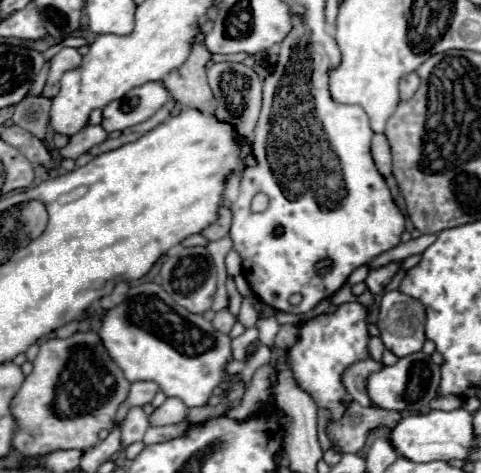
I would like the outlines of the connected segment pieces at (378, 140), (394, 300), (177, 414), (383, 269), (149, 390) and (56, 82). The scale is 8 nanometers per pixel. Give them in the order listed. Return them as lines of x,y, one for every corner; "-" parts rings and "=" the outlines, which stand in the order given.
374,134
372,138
372,158
376,162
376,168
382,176
390,176
392,172
392,154
390,144
384,134
=
386,292
380,302
378,330
384,346
396,356
410,356
422,350
424,306
402,292
=
168,398
160,408
156,408
148,416
150,426
170,426
184,420
186,420
186,406
178,398
=
388,262
384,266
378,266
374,270
370,270
368,278
366,278
366,286
372,294
382,294
386,284
396,276
396,272
400,270
402,262
=
132,382
130,392
128,392
128,404
130,406
148,404
148,402
152,402
156,392
158,392
158,384
156,382
=
62,48
52,60
50,60
50,70
48,70
48,82
42,90
44,96
52,98
60,90
60,78
64,72
80,66
82,54
76,48

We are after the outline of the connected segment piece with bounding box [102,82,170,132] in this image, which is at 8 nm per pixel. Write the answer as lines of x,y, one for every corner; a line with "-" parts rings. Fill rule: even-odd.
146,82
138,88
132,88
128,94
136,94
136,96
114,100
104,108
102,128
106,132
116,132
116,130
122,132
130,126
148,120
170,98
170,92
162,82

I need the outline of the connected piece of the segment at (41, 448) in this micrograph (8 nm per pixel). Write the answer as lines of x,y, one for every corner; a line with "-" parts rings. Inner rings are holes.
76,332
70,338
58,340
50,338
40,344
40,352
34,360
34,370
30,376
26,376
22,388
14,396
10,410
16,422
16,432
12,438
14,450
18,450
22,456
42,456
60,448
76,448
76,450
88,450
96,446
98,432
102,428
112,426
112,418
116,414
116,406
126,400
128,382
122,374
122,370
112,362
108,352
104,350
100,338
96,332

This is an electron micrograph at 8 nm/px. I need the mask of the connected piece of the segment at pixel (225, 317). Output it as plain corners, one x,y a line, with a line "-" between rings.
220,310
220,312
216,312
216,316
214,316
214,320
212,320
212,326
218,330
218,332
222,332
222,334
228,334
230,330
232,330
232,326
234,326
234,316
228,312
228,310

